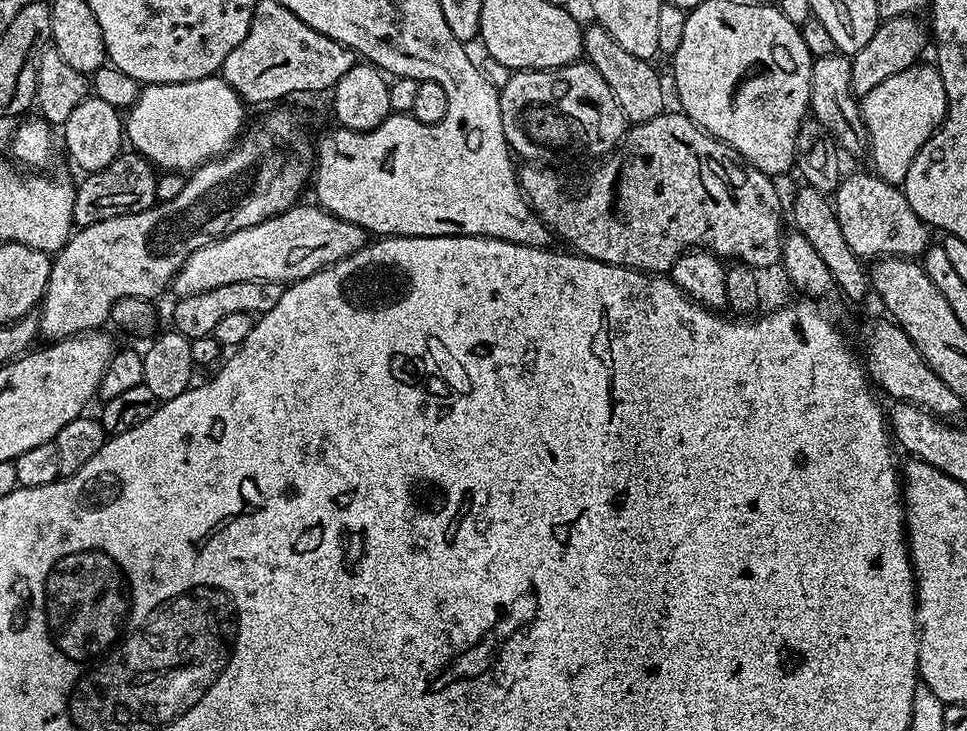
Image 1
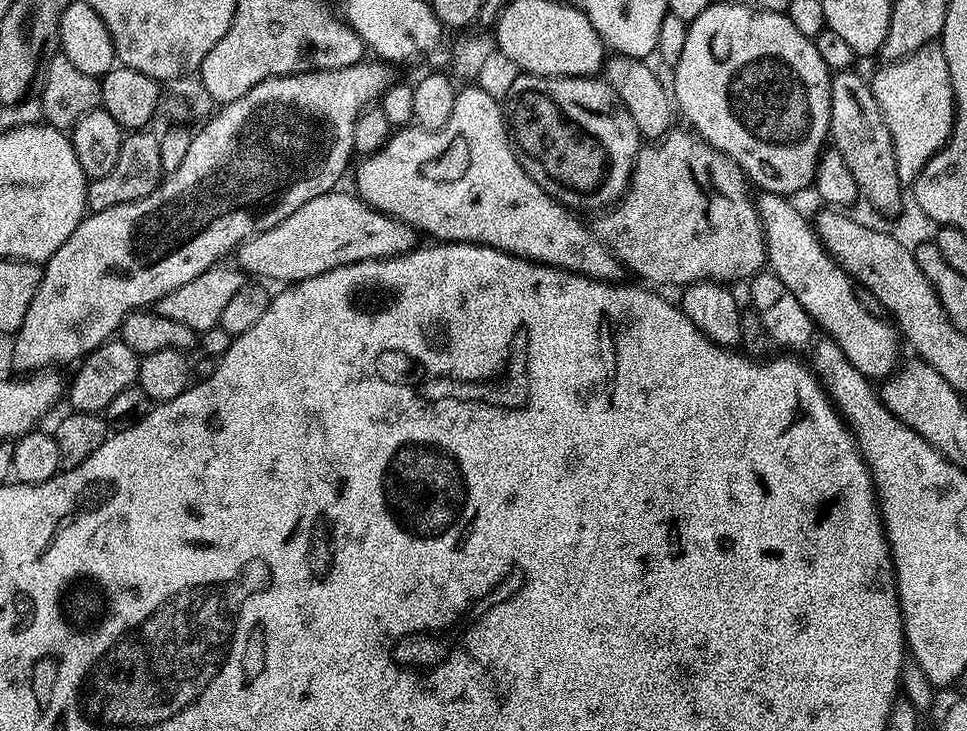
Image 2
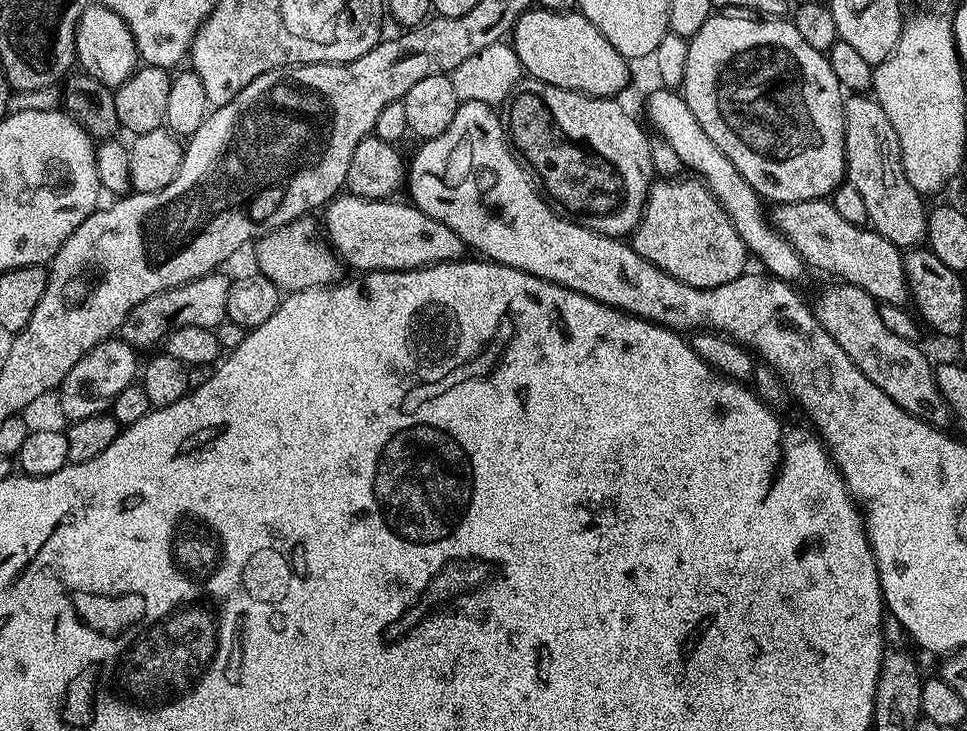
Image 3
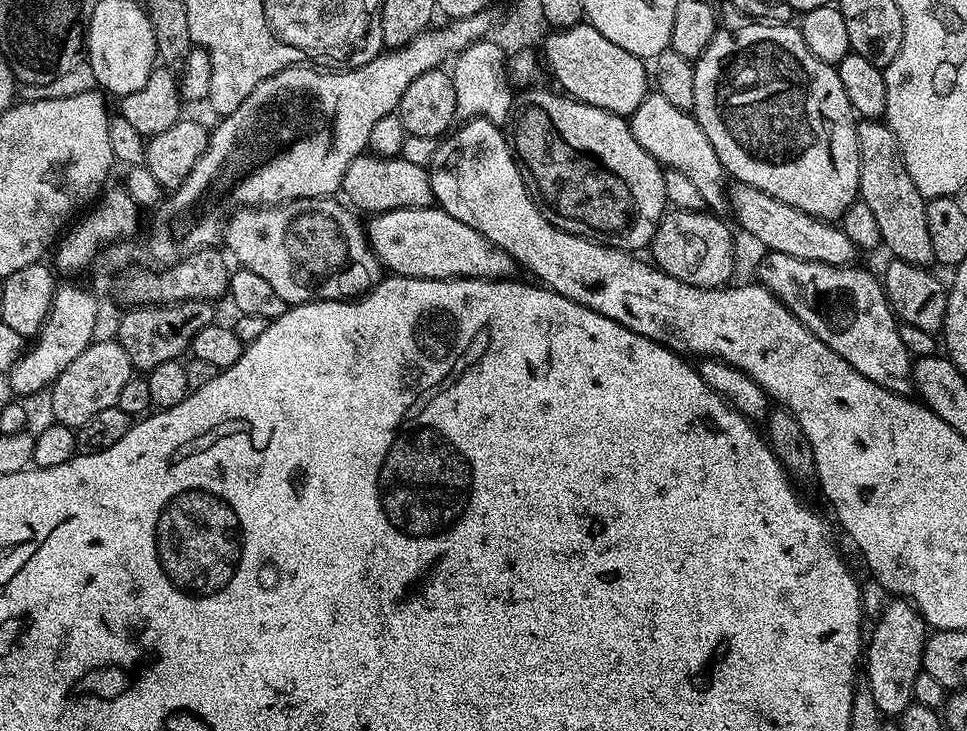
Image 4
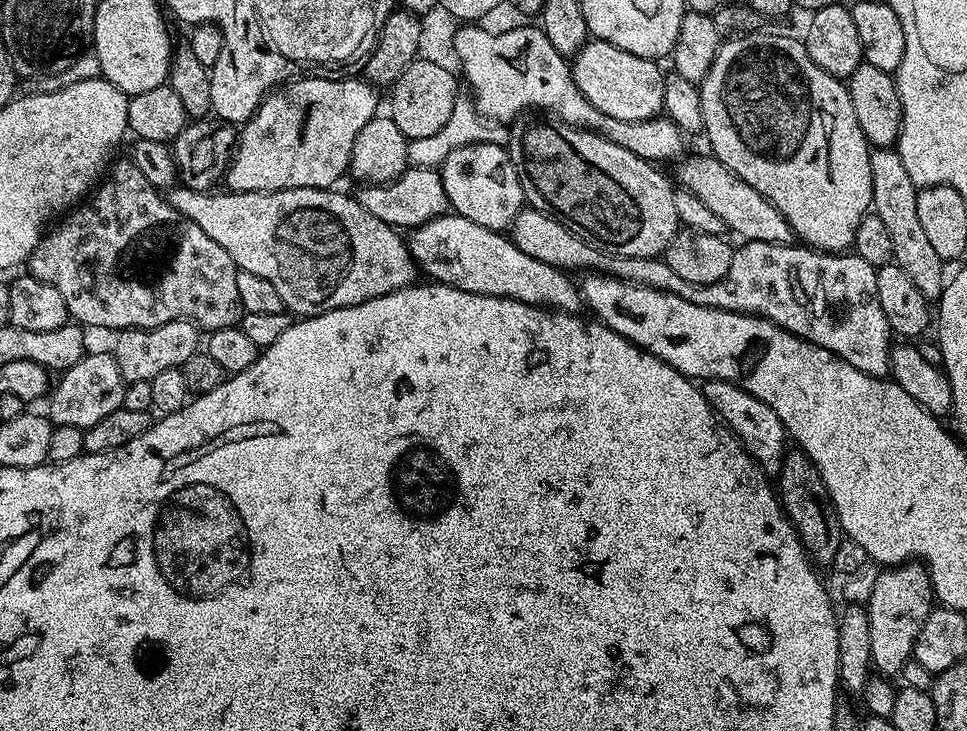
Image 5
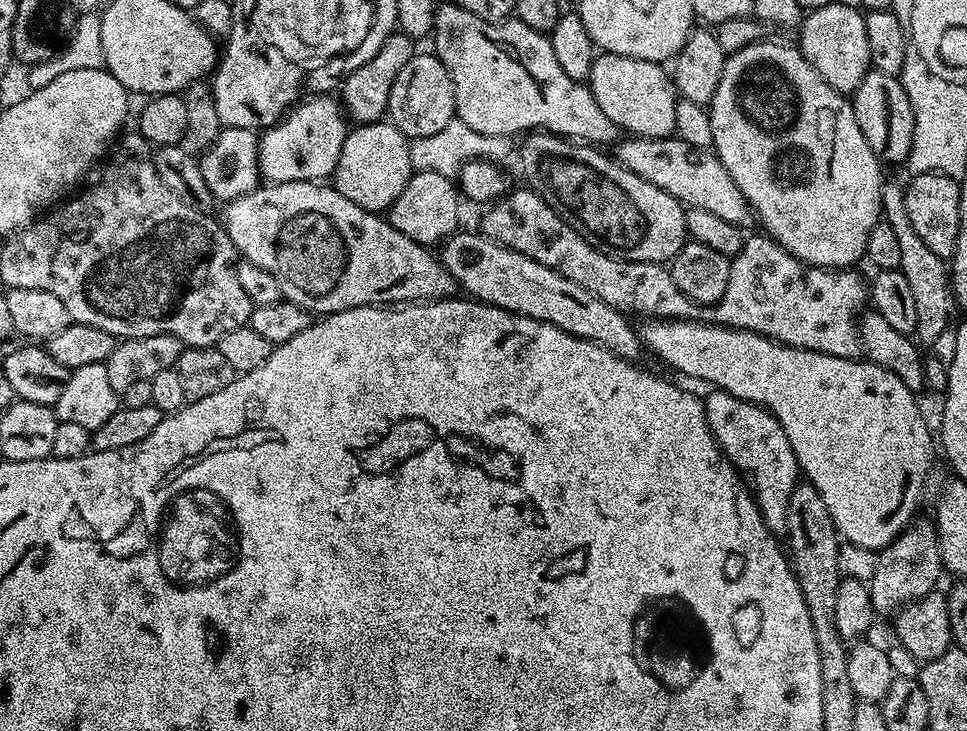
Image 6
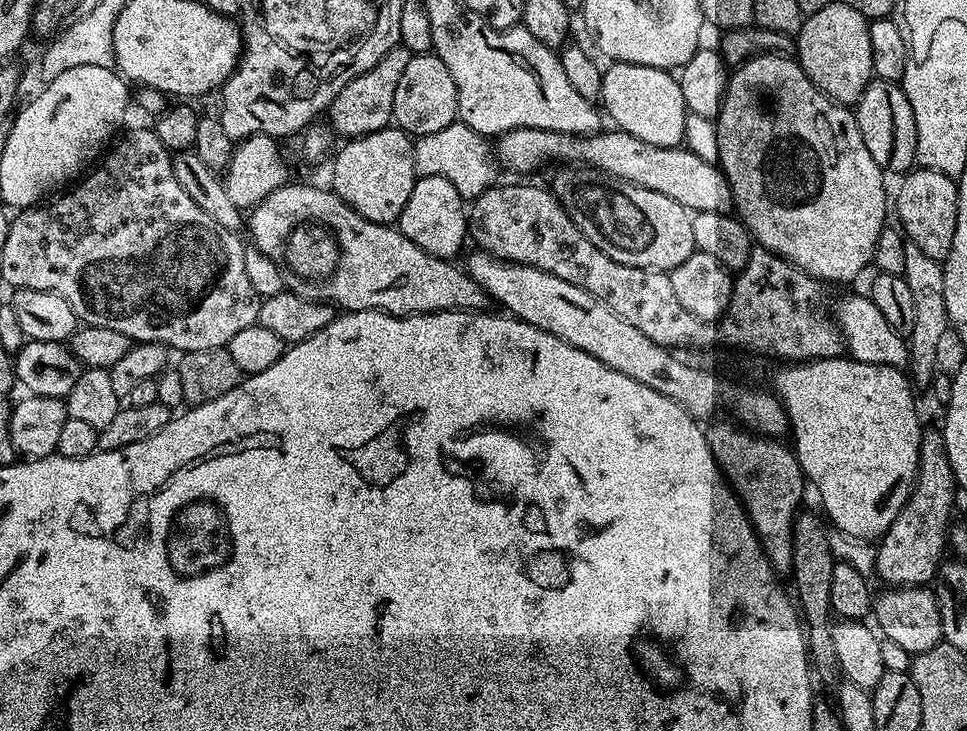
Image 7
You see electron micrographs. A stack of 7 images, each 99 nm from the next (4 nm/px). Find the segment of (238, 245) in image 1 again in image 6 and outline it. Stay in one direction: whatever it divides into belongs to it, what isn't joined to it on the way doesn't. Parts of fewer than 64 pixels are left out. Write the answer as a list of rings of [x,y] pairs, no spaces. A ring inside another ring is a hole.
[[[457,230],[443,241],[438,259],[455,278],[457,285],[468,291],[465,293],[471,299],[553,324],[584,340],[593,340],[626,360],[637,359],[636,351],[642,348],[642,340],[637,331],[635,334],[624,322],[621,311],[590,294],[590,290],[578,286],[578,282],[570,282],[570,278],[542,266],[537,260],[526,258],[479,231],[464,231]]]

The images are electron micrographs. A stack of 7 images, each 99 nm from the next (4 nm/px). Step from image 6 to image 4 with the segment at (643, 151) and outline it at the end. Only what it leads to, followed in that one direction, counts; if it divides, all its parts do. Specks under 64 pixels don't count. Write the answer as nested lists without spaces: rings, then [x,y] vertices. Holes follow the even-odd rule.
[[[733,183],[728,193],[732,215],[734,214],[746,233],[766,246],[767,251],[789,254],[791,257],[806,261],[820,261],[828,265],[842,266],[851,265],[855,261],[853,260],[855,256],[858,256],[858,250],[845,232],[831,221],[823,221],[816,216],[808,215],[749,184]]]

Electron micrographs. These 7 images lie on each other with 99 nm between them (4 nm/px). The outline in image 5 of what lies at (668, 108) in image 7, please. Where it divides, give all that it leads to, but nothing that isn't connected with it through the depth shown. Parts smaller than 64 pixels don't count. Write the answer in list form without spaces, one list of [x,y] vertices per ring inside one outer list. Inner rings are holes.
[[[589,39],[570,64],[572,77],[580,93],[602,114],[626,122],[655,120],[664,111],[662,90],[665,73],[660,73],[661,65],[655,60],[638,58],[605,40]]]

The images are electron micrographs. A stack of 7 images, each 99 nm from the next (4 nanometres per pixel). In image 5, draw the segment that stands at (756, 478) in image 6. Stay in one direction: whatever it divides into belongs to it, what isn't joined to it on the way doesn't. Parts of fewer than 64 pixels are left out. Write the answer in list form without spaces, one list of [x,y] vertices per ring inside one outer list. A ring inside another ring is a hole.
[[[731,380],[703,381],[702,391],[710,402],[713,412],[728,425],[741,446],[764,469],[765,473],[779,473],[786,451],[786,445],[784,445],[786,433],[782,418],[778,418],[778,414],[774,414],[774,410],[770,410],[770,406],[766,406],[766,402],[762,402],[762,398],[754,398],[754,394],[742,390]]]

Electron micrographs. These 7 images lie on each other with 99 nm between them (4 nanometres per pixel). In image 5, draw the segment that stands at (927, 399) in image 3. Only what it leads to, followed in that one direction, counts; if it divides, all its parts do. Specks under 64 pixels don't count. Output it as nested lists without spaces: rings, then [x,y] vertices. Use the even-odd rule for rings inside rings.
[[[537,208],[520,209],[512,220],[510,238],[522,254],[530,254],[530,258],[538,258],[538,262],[546,262],[569,274],[603,274],[634,284],[647,284],[649,288],[661,288],[663,292],[686,298],[686,302],[694,302],[694,306],[760,316],[798,338],[830,350],[866,374],[881,378],[889,375],[894,333],[888,327],[886,314],[882,314],[882,302],[878,302],[877,268],[870,266],[866,258],[822,252],[792,242],[775,244],[749,240],[733,251],[730,270],[726,270],[721,280],[713,284],[691,284],[678,278],[663,258],[612,256],[590,246],[578,238],[578,234],[566,230],[555,216]]]

